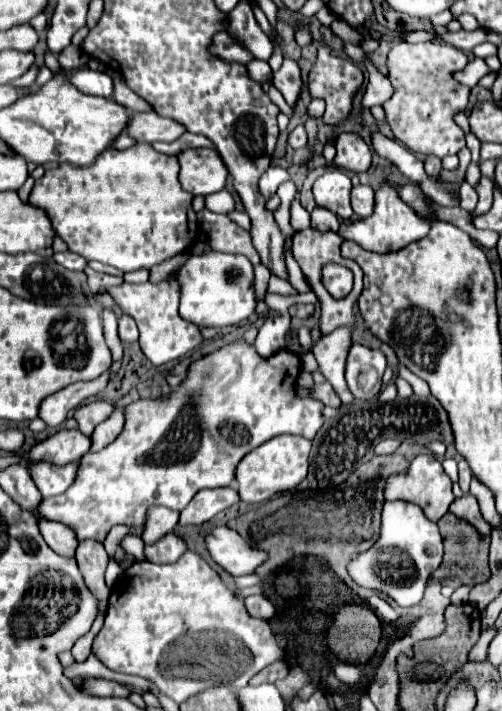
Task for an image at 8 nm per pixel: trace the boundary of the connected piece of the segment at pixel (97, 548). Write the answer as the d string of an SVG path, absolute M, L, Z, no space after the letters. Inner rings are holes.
M81 540L79 542L79 548L77 548L79 570L85 576L85 582L87 582L89 590L99 600L107 600L109 592L111 592L105 584L107 562L109 562L109 556L107 556L101 542L97 542L97 540Z

